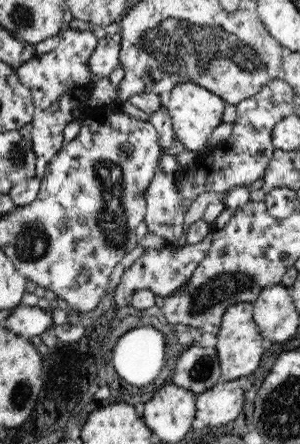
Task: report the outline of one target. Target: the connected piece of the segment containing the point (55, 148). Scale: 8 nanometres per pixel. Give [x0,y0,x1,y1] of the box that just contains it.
[16,26,98,180]

